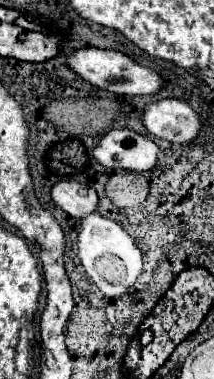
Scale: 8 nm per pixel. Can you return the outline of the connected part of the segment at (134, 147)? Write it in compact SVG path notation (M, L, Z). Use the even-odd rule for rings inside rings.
M110 129L100 137L92 155L106 169L126 169L142 173L156 165L158 151L160 149L148 137L136 131Z

